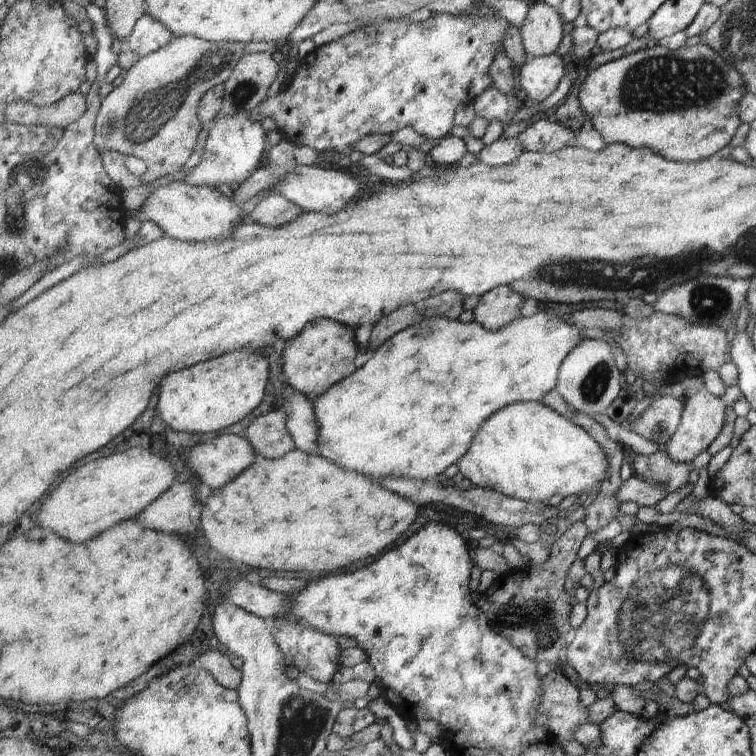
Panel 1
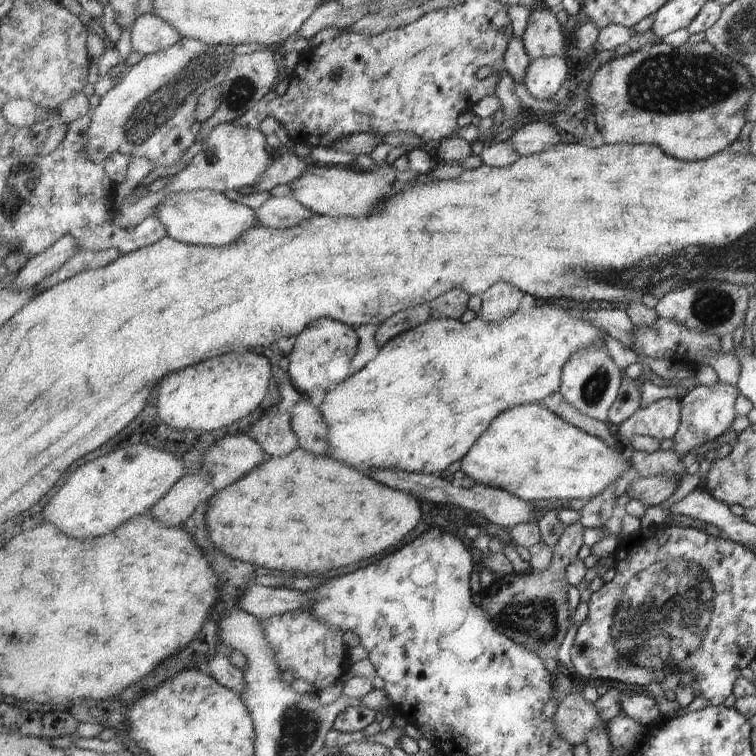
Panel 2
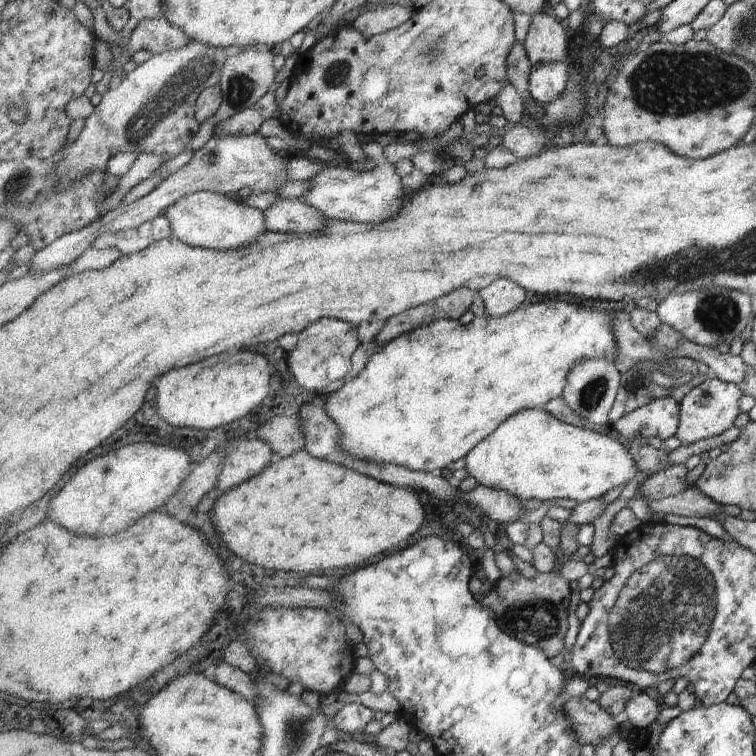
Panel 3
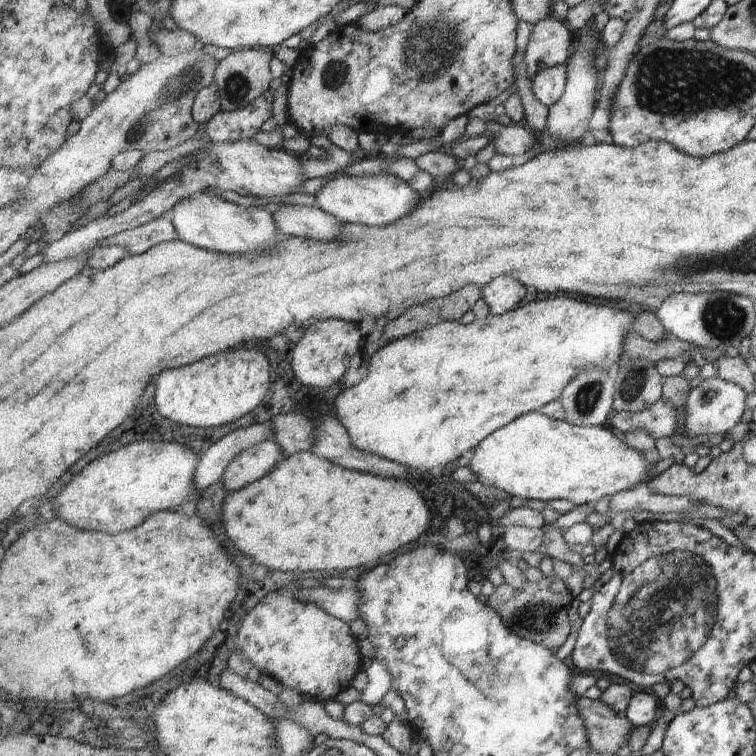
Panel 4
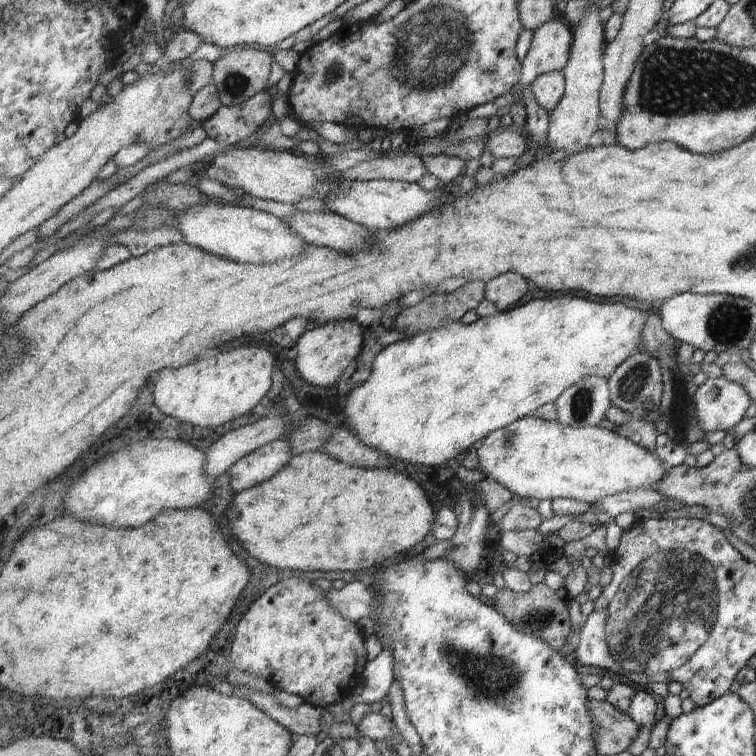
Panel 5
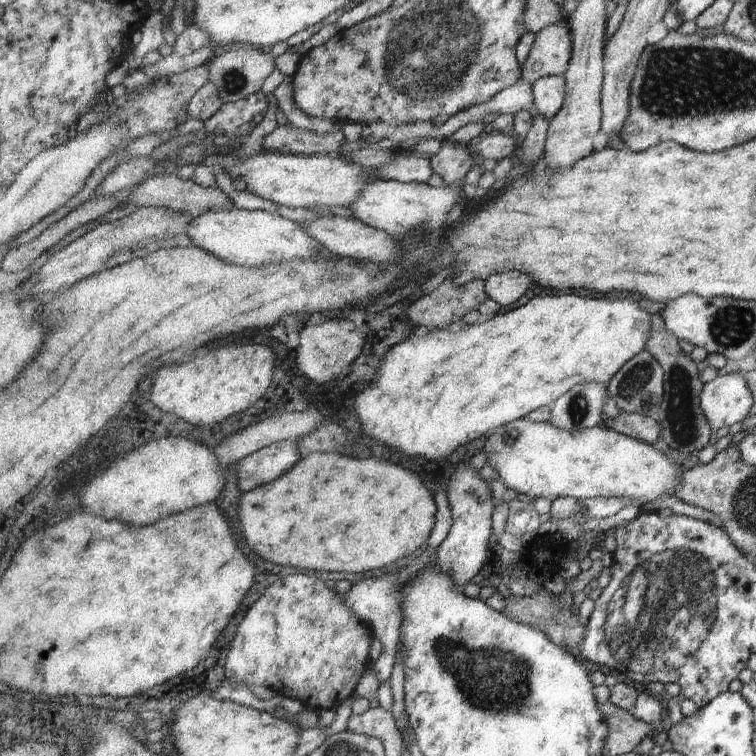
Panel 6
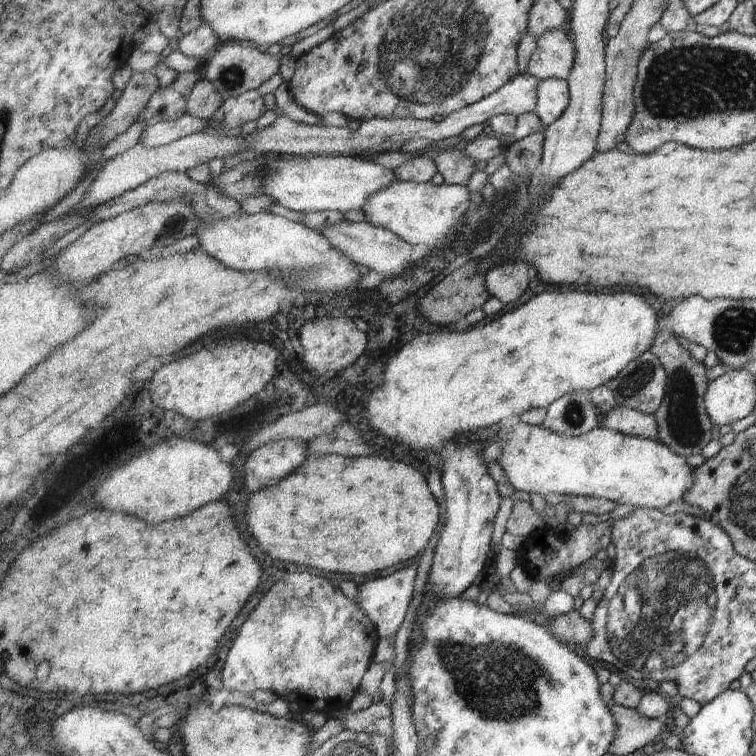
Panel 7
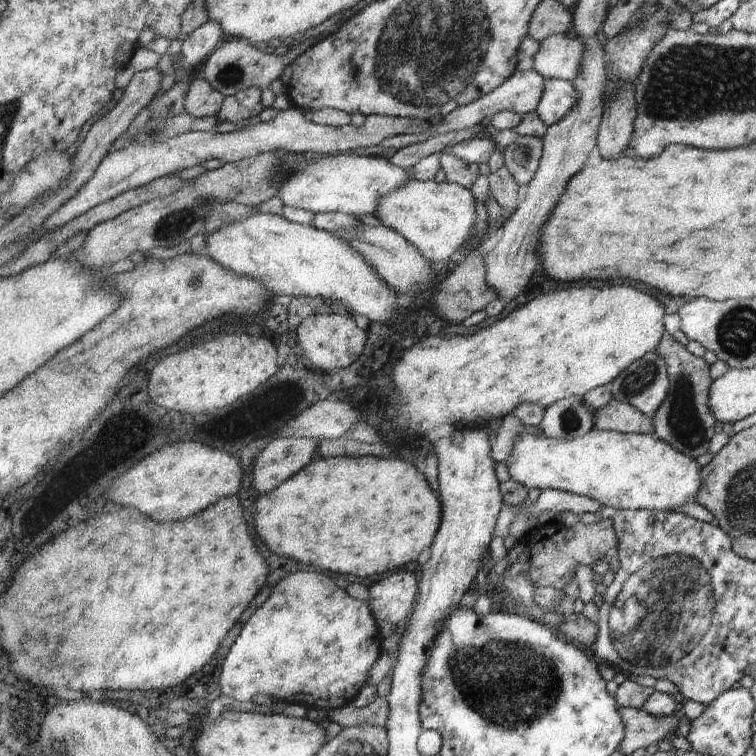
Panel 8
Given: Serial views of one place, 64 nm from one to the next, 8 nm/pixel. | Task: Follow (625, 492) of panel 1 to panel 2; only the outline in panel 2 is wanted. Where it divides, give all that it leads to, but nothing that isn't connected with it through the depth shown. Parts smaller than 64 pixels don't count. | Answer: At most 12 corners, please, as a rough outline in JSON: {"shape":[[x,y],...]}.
{"shape":[[637,477],[627,486],[630,499],[659,506],[679,477]]}

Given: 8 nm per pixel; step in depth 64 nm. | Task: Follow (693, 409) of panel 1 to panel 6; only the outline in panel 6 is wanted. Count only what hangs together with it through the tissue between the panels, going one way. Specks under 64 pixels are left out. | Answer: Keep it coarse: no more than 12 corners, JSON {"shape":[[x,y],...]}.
{"shape":[[737,372],[703,383],[710,430],[741,422],[753,402]]}

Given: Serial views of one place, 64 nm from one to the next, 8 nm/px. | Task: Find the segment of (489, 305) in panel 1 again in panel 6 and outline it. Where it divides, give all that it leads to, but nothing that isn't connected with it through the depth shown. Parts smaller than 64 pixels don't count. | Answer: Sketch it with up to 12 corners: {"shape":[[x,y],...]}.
{"shape":[[519,270],[486,280],[489,299],[511,306],[527,294],[533,281]]}

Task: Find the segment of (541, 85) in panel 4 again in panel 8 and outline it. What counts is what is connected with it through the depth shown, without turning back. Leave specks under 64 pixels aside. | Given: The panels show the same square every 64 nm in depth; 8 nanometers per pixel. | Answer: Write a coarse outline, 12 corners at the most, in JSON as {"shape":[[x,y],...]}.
{"shape":[[547,79],[538,108],[547,127],[577,106],[573,82]]}

